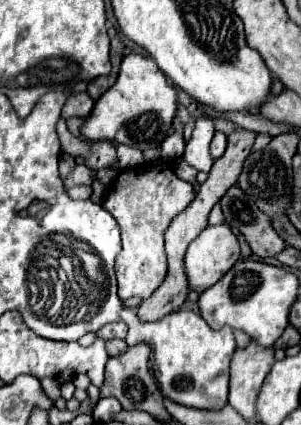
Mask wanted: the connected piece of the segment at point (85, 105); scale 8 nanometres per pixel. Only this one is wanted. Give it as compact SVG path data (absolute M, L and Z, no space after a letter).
M72 93L68 95L64 109L62 109L62 117L86 117L94 107L94 101L90 99L88 93Z

